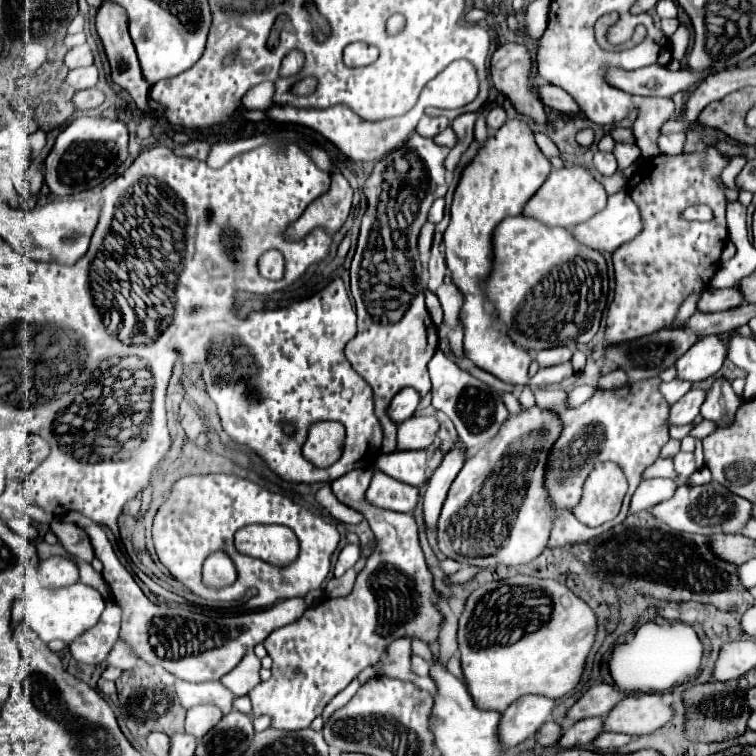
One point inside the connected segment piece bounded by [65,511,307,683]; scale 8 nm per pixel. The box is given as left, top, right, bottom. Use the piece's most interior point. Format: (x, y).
(195, 647)

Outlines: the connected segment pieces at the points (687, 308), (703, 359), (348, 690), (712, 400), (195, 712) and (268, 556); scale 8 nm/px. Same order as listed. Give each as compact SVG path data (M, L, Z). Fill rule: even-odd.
M693 293L693 295L689 295L689 297L683 301L683 305L681 305L681 309L679 309L679 313L677 313L677 317L675 317L673 325L681 325L681 323L683 323L683 319L691 317L691 315L697 311L697 309L695 309L697 295L699 295L699 293Z
M719 335L703 337L677 361L677 377L691 383L713 377L727 359L727 345L727 339Z
M355 678L343 691L338 693L325 707L322 713L322 717L326 721L337 709L345 706L357 692L359 686L361 686L359 680Z
M717 377L705 395L705 401L701 405L701 415L705 419L717 421L719 427L727 427L731 425L731 419L735 417L739 405L741 399L733 393L731 381L727 377Z
M199 705L199 707L187 711L185 731L189 735L201 739L203 733L211 731L221 721L221 717L223 717L223 713L219 713L219 709L215 709L215 705Z
M249 525L235 533L235 547L271 565L291 565L299 557L299 539L283 525Z

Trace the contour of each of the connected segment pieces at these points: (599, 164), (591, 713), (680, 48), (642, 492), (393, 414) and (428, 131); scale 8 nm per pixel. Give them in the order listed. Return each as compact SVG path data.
M597 151L593 157L593 165L601 175L613 175L617 171L617 161L613 153L601 153Z
M605 683L591 685L581 695L581 699L567 709L567 719L581 721L587 717L605 717L619 703L619 697L623 697L623 693L611 685Z
M679 25L679 29L673 33L671 37L671 47L673 47L673 59L683 61L685 53L687 53L687 45L689 45L689 29L687 25Z
M651 478L641 481L631 499L631 511L645 511L663 499L669 499L677 484L666 478Z
M401 389L389 403L387 407L387 417L393 423L401 423L405 419L409 419L415 413L415 407L419 405L419 393L415 393L413 389Z
M423 117L421 123L417 125L417 133L419 135L425 135L425 137L433 137L437 133L441 133L445 127L449 125L449 119L447 117Z

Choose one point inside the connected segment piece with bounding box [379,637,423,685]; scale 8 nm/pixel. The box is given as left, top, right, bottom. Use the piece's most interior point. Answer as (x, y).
(399, 652)

